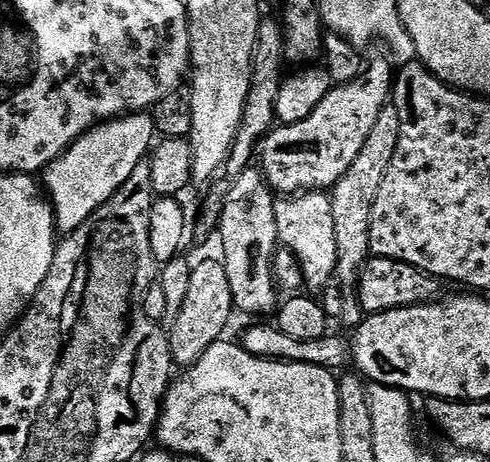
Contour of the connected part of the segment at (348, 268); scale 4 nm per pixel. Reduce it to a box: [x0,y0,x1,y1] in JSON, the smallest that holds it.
[330,105,401,329]

